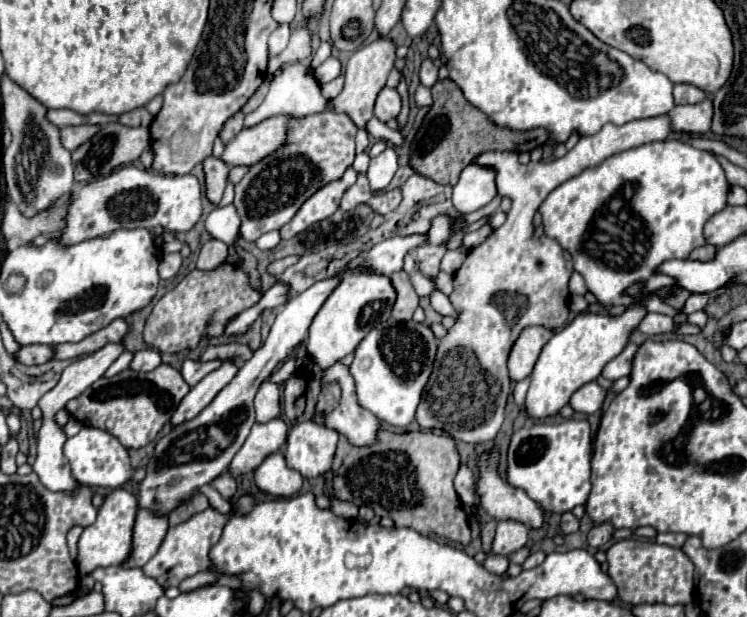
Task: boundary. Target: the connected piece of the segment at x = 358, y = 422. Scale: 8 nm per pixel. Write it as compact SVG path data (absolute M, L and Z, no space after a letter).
M336 362L332 368L322 370L322 380L324 382L336 380L342 386L342 400L334 408L334 412L330 412L326 416L324 424L328 428L334 428L336 432L344 434L356 446L372 444L372 440L376 440L380 420L358 404L356 392L354 392L354 380L348 372L348 366Z

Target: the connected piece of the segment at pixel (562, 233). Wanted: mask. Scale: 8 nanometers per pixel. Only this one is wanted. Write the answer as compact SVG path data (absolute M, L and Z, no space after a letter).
M680 140L650 142L610 156L600 166L586 168L578 176L566 180L552 190L540 206L544 234L556 238L570 252L574 270L582 274L588 290L602 304L630 304L636 298L628 294L632 284L640 284L640 296L676 284L672 276L658 274L658 266L666 260L688 258L694 248L706 246L704 224L726 208L730 184L720 162L706 150L696 150Z

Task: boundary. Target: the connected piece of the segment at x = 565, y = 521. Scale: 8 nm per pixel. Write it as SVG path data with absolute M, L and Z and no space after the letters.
M566 512L562 514L562 522L560 522L560 528L564 534L570 534L570 532L578 532L580 528L580 520L572 514L572 512Z

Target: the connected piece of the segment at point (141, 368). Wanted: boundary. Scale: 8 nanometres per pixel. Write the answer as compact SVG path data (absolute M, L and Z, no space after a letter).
M146 348L146 350L134 354L134 360L130 362L130 368L136 370L136 372L150 372L150 370L154 370L160 362L162 362L162 360L160 360L160 352L158 352L158 350L152 350L152 348Z

